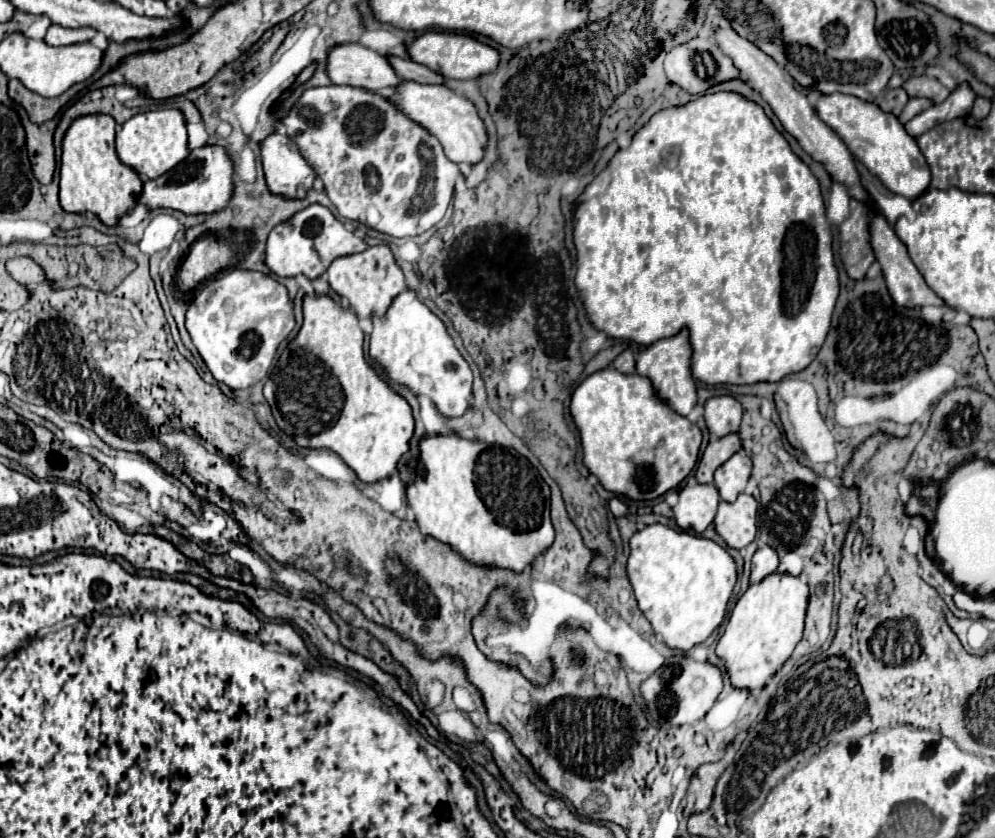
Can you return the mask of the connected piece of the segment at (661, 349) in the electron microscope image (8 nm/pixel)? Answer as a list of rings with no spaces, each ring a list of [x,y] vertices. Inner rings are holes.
[[[681,329],[675,337],[661,339],[639,353],[639,375],[649,377],[659,397],[665,399],[683,417],[689,415],[691,409],[697,405],[697,385],[691,373],[691,357],[693,357],[693,349],[687,329]]]

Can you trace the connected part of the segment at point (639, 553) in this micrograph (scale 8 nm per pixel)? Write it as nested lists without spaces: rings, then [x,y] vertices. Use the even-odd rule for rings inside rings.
[[[659,523],[647,525],[645,529],[637,531],[629,543],[631,543],[631,555],[627,561],[627,575],[633,585],[639,609],[653,625],[655,635],[661,637],[665,645],[679,651],[689,651],[697,643],[703,643],[721,625],[725,617],[729,597],[737,583],[735,559],[729,555],[727,549],[723,549],[711,539],[687,531],[675,531]]]

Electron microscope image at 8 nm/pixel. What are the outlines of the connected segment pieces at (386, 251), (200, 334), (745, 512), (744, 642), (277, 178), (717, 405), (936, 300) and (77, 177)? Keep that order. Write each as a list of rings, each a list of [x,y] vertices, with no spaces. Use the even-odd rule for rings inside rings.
[[[375,245],[371,249],[365,249],[363,253],[337,257],[327,267],[327,277],[329,277],[329,285],[339,293],[339,297],[345,299],[345,303],[359,317],[369,317],[371,313],[383,315],[387,311],[387,307],[391,305],[393,297],[407,289],[403,271],[397,265],[397,261],[387,245]]]
[[[229,271],[201,289],[187,309],[187,331],[213,377],[235,389],[251,387],[267,375],[277,347],[295,327],[287,289],[257,271]],[[251,351],[247,357],[245,353]]]
[[[741,493],[737,501],[719,503],[715,529],[733,549],[747,547],[757,533],[757,501],[753,495]]]
[[[771,573],[761,583],[751,583],[739,597],[723,637],[717,643],[717,655],[725,661],[731,683],[741,689],[759,689],[793,653],[803,635],[805,613],[809,605],[809,585],[791,573]]]
[[[277,131],[261,143],[261,159],[265,181],[273,195],[303,199],[313,189],[313,181],[317,179],[315,169],[307,165],[305,157],[285,131]]]
[[[719,395],[711,397],[705,403],[705,421],[707,429],[711,431],[713,437],[723,437],[731,431],[739,429],[741,423],[741,405],[735,397],[731,395]]]
[[[873,213],[873,221],[871,221],[871,245],[875,249],[877,261],[883,269],[883,277],[887,281],[887,289],[889,295],[893,297],[893,301],[899,307],[925,307],[925,305],[937,305],[937,307],[945,307],[947,303],[925,283],[925,279],[921,277],[921,273],[917,271],[917,267],[913,265],[911,257],[907,255],[907,247],[899,241],[899,237],[895,235],[893,227],[887,225],[885,217],[879,213]]]
[[[85,115],[73,121],[63,141],[59,201],[69,213],[93,213],[105,225],[117,225],[135,207],[135,193],[143,185],[141,177],[123,165],[115,153],[117,123],[109,115]]]

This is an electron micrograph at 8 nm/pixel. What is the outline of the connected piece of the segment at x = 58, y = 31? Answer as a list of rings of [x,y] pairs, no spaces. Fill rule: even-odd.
[[[51,25],[47,29],[47,35],[45,35],[45,43],[47,45],[73,45],[73,43],[85,43],[85,41],[91,41],[95,37],[95,29],[87,29],[87,27],[79,27],[79,29],[67,29],[67,27],[61,27],[61,25]]]

